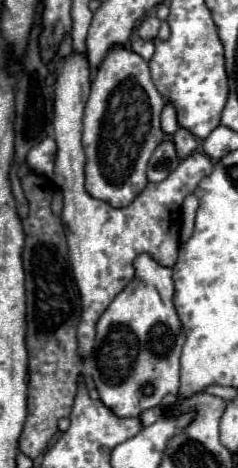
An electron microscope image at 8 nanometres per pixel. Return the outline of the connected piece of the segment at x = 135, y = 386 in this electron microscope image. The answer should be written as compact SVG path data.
M140 254L134 262L136 276L114 298L96 326L96 344L92 356L86 360L100 400L120 418L132 418L162 402L166 394L176 394L180 386L180 350L184 346L184 330L174 310L174 282L172 270L160 266L150 254Z

